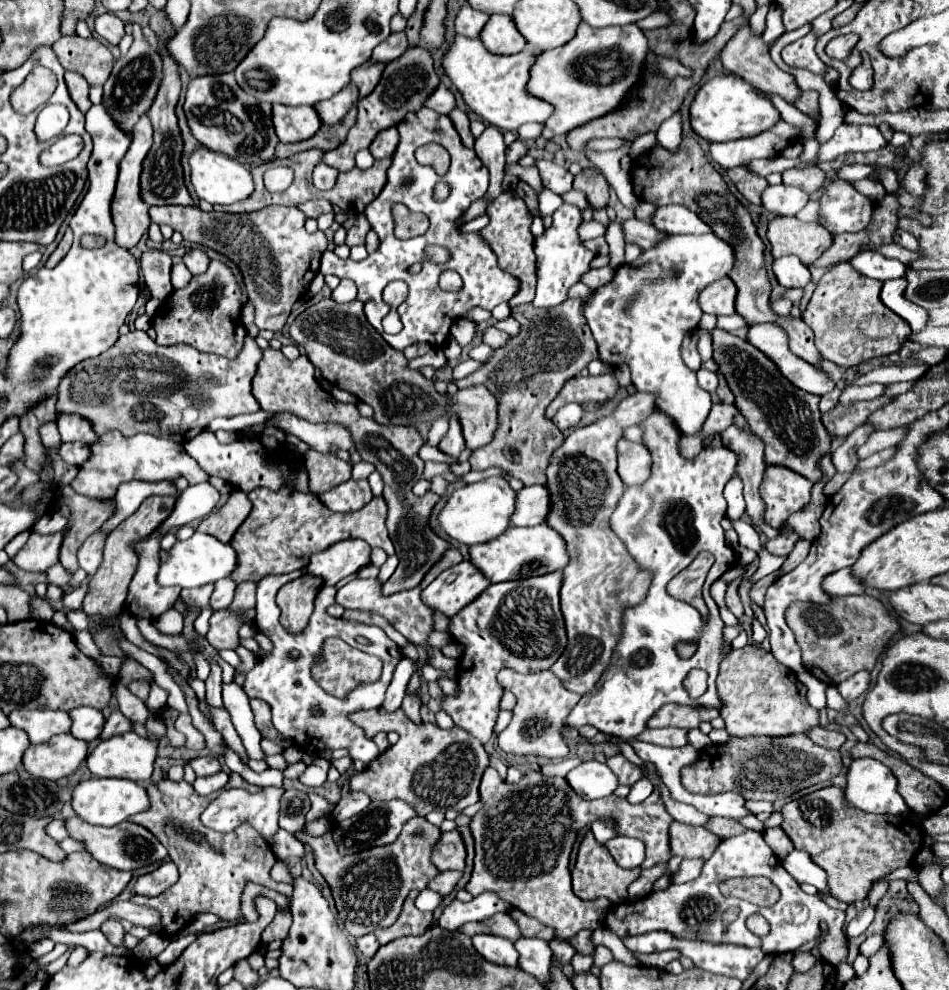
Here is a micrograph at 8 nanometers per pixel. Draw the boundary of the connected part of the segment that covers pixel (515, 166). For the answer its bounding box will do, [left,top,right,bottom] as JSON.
[506,163,543,194]

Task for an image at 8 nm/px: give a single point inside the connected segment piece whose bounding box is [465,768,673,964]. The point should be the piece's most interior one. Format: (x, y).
(524, 833)

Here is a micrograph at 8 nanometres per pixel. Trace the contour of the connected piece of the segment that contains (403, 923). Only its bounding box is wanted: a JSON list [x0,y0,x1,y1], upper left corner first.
[375,892,433,944]

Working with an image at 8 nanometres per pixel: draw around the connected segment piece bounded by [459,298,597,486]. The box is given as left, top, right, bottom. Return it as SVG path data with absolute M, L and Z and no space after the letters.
M579 298L565 300L563 304L549 310L535 308L533 304L515 306L511 316L521 324L521 332L511 336L505 346L495 348L479 370L459 380L459 388L467 388L469 384L483 384L487 390L491 390L491 394L495 394L499 402L499 426L495 436L487 446L473 450L469 458L471 470L487 470L497 466L513 478L519 478L525 486L531 486L545 482L547 460L565 438L551 420L543 418L545 408L569 378L587 368L591 360L597 360L597 344L581 312Z

